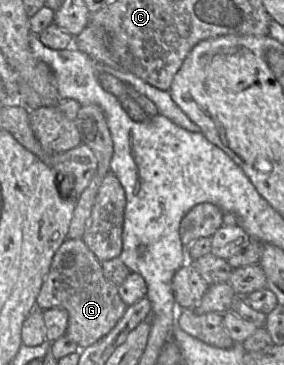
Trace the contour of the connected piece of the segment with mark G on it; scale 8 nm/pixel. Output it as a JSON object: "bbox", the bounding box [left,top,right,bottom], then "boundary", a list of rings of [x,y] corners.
{"bbox":[36,239,127,349],"boundary":[[[66,239],[53,256],[49,272],[36,299],[36,308],[64,308],[69,315],[65,336],[85,349],[107,335],[127,309],[118,287],[103,275],[102,265],[81,239]]]}

